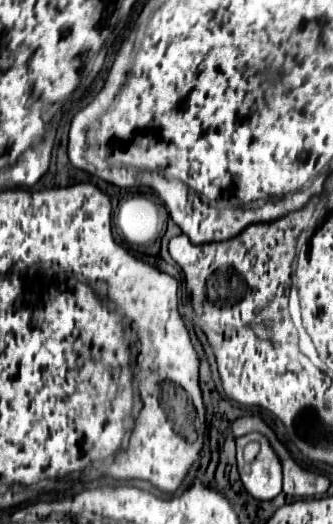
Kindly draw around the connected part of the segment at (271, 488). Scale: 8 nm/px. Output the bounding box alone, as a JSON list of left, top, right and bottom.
[237,432,281,500]

